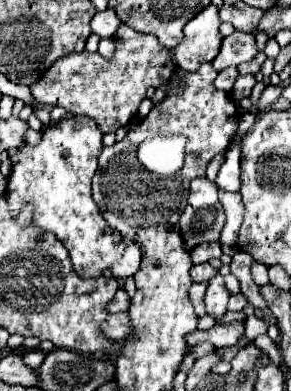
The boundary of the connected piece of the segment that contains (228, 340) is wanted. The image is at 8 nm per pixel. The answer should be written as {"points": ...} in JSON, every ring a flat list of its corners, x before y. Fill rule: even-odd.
{"points":[[233,320,229,324,215,324,211,330,195,330,187,334,185,340,189,346,209,340,215,348,223,348,223,346,233,346,243,332,245,332,245,320]]}

